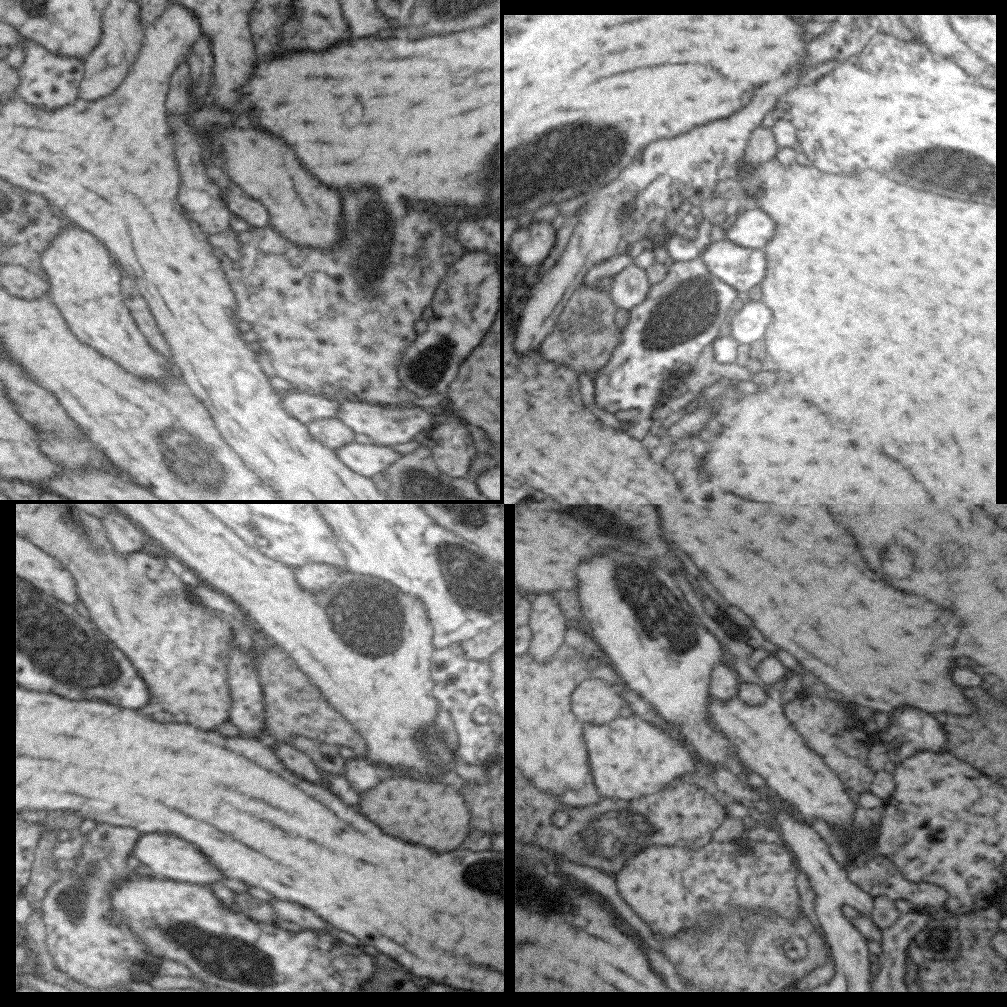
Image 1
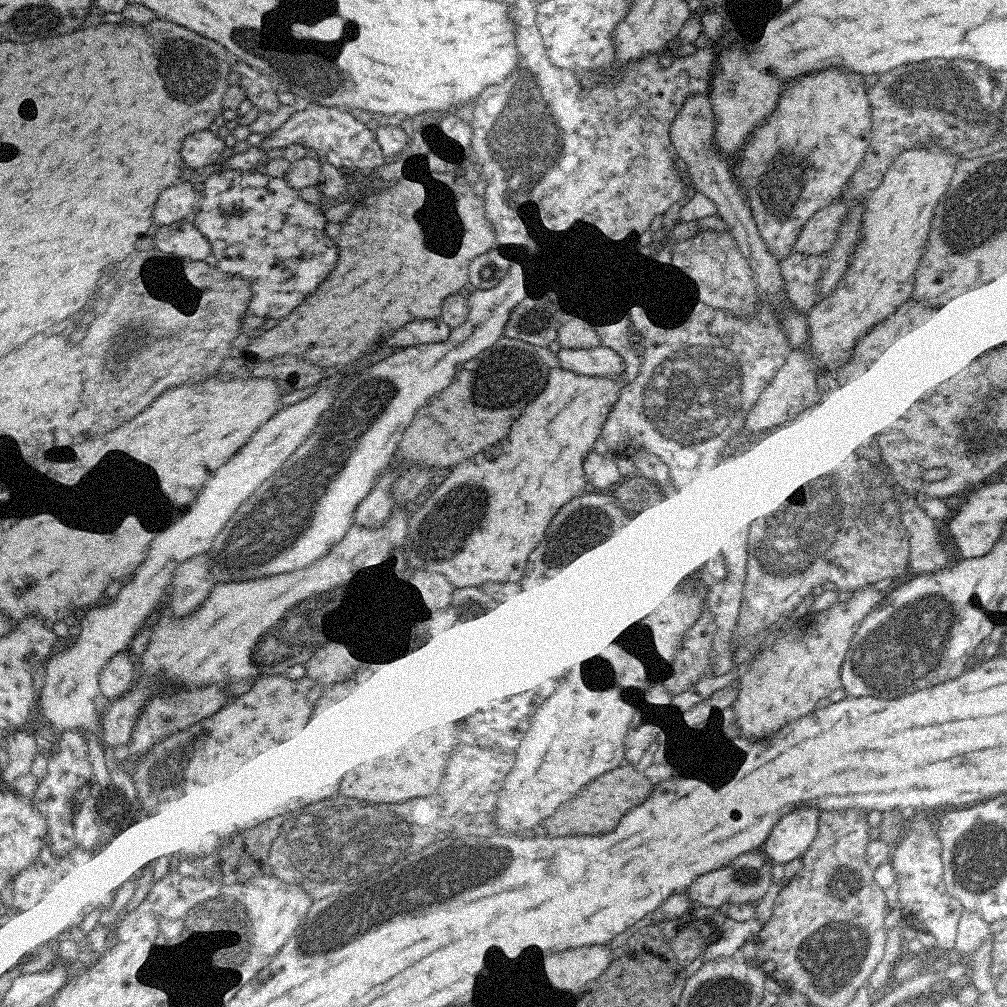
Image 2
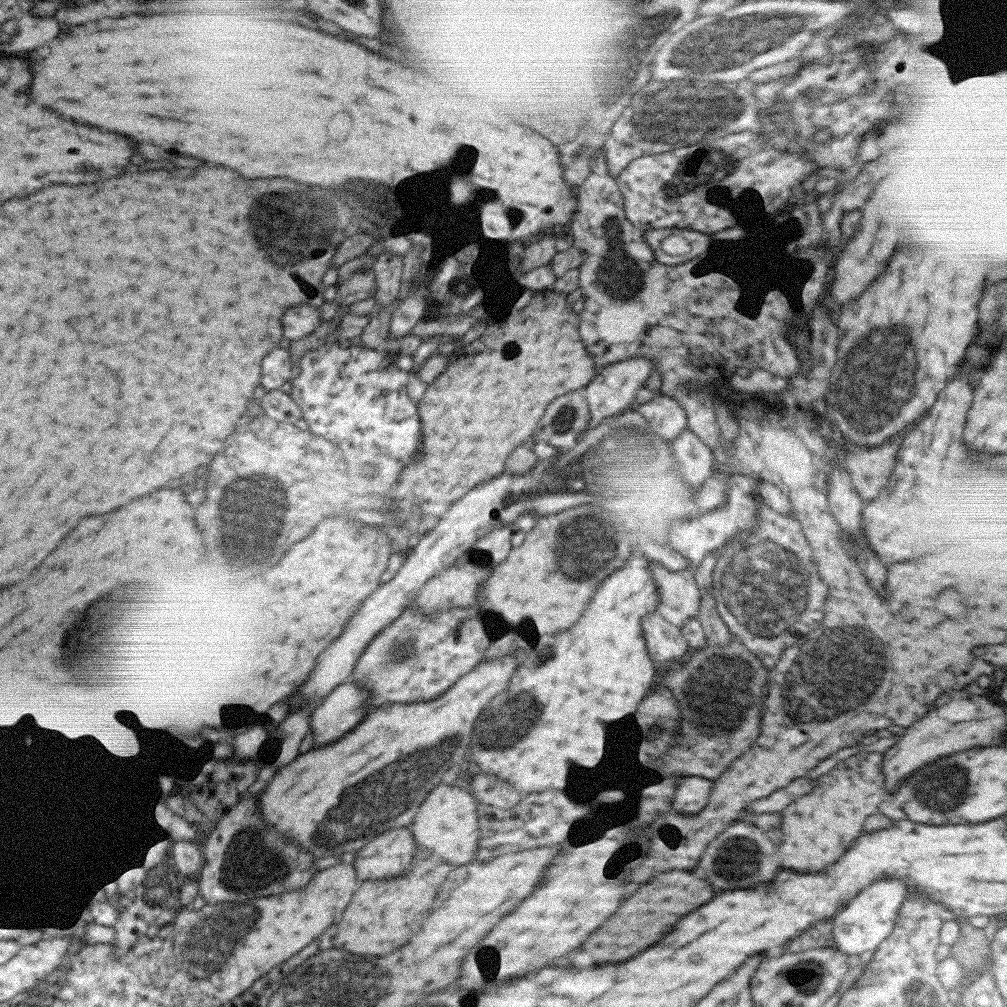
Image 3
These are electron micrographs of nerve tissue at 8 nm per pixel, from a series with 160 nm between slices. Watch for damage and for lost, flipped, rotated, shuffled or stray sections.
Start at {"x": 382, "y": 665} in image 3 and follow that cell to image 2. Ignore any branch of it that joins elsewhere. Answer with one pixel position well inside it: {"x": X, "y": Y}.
{"x": 374, "y": 513}

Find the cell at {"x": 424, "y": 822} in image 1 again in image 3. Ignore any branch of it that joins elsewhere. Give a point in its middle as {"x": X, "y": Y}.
{"x": 673, "y": 894}

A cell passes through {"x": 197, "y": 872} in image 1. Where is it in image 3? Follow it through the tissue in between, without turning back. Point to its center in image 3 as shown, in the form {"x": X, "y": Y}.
{"x": 863, "y": 924}

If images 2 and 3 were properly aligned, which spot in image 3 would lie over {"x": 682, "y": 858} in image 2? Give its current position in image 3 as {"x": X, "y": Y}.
{"x": 730, "y": 960}

